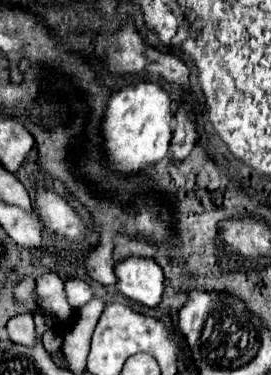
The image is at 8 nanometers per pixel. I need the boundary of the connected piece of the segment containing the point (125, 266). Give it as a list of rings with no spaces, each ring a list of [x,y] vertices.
[[[129,256],[115,264],[117,290],[145,306],[157,306],[163,294],[163,270],[153,258]]]

